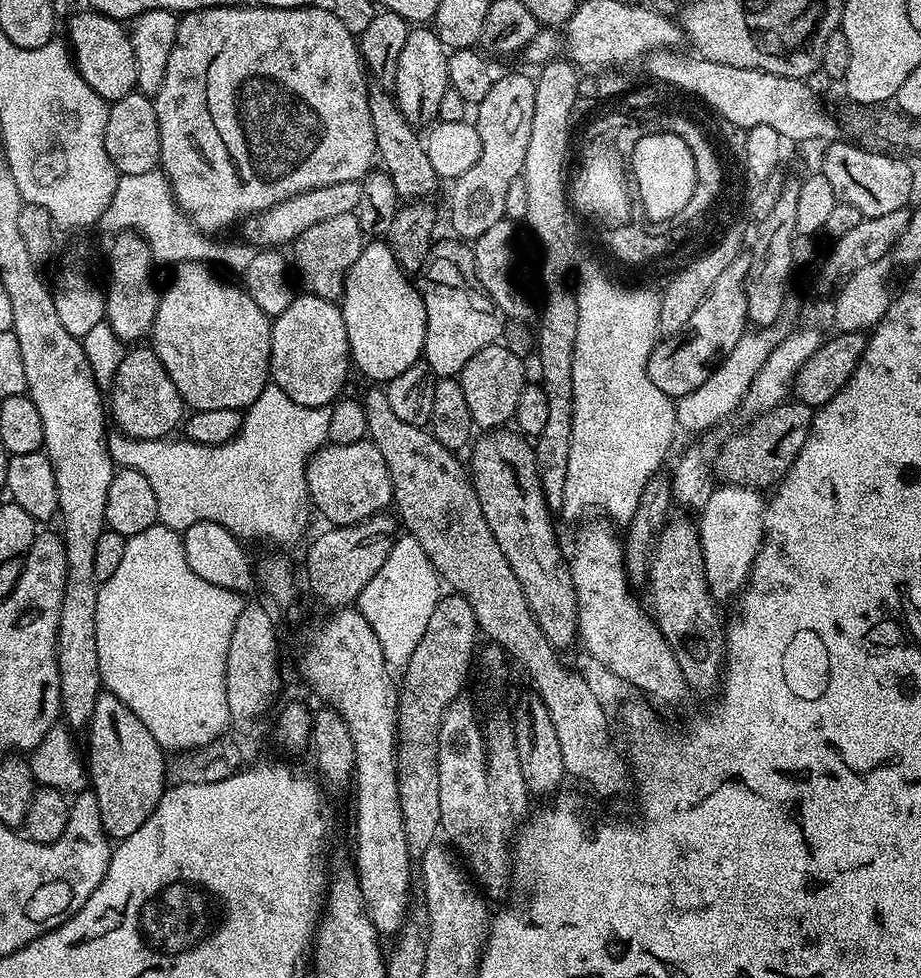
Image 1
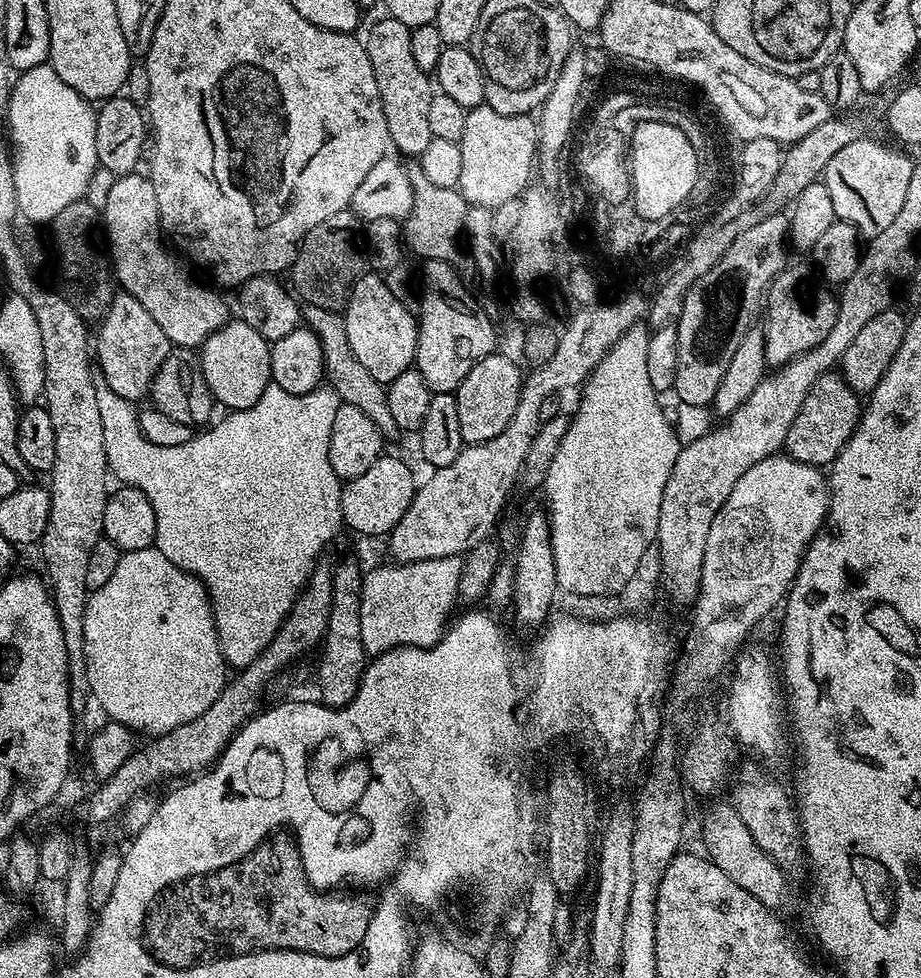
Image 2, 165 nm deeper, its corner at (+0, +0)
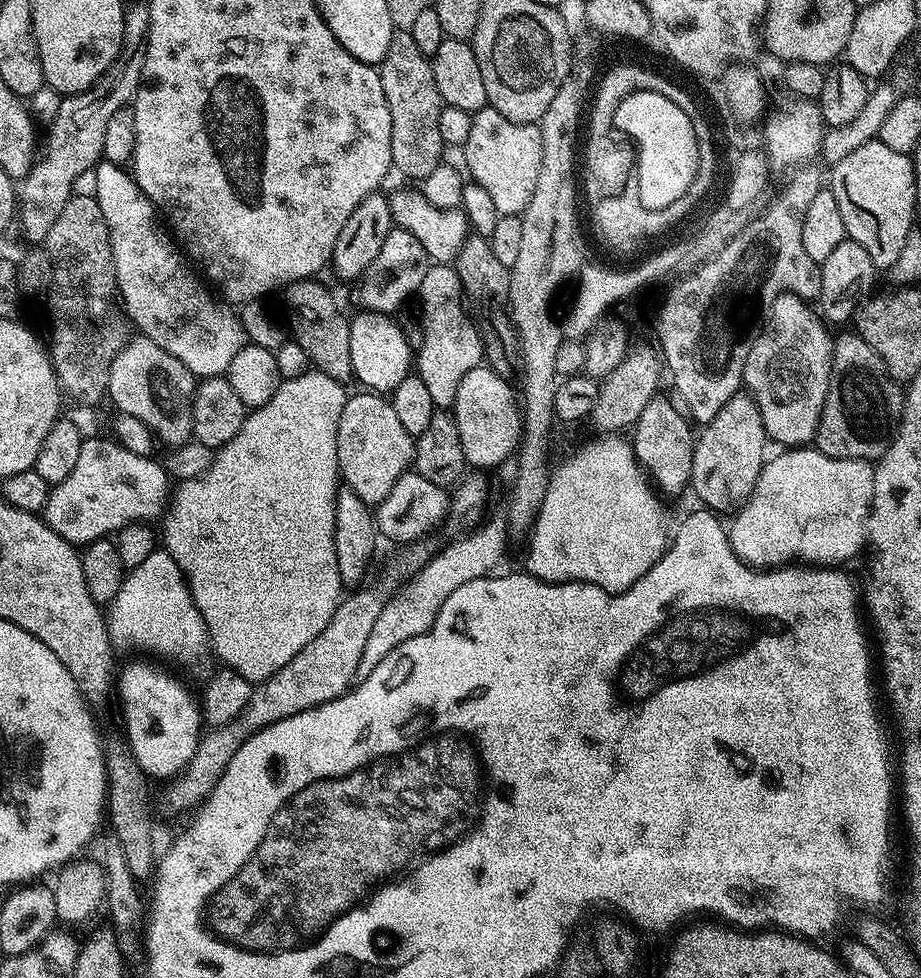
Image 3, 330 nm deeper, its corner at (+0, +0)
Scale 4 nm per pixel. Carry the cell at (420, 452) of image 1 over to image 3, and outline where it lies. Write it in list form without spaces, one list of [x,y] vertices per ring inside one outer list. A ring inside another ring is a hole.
[[[313,278],[288,285],[283,293],[284,304],[288,307],[286,324],[294,343],[306,350],[309,365],[315,371],[334,378],[339,384],[347,385],[353,379],[350,362],[350,320],[347,315],[344,317],[339,302],[318,281],[319,279]]]

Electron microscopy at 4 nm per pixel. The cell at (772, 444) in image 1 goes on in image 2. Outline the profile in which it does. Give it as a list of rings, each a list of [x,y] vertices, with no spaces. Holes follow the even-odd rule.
[[[825,372],[815,380],[808,392],[802,410],[790,428],[784,450],[787,455],[812,467],[831,465],[838,453],[848,444],[860,421],[862,402],[842,376],[836,372]]]

